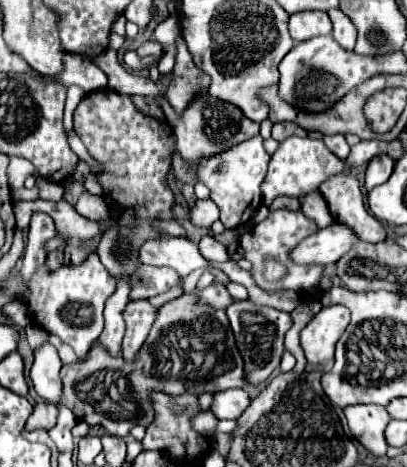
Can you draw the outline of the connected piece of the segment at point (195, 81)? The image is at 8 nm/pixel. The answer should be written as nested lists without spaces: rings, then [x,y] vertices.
[[[181,35],[177,37],[177,59],[175,59],[173,75],[175,77],[167,93],[173,109],[185,109],[185,105],[189,105],[193,95],[207,89],[209,85],[209,75],[193,65],[191,53],[187,51],[187,45],[181,39]]]

